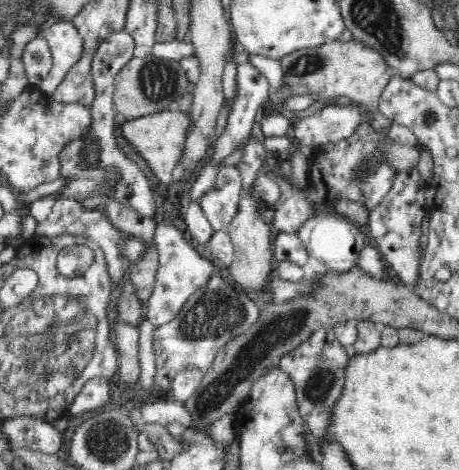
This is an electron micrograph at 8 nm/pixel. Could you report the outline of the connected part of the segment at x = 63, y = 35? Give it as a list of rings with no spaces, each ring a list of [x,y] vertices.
[[[60,19],[49,24],[49,28],[41,34],[50,46],[52,65],[48,75],[38,84],[44,94],[51,94],[65,75],[83,56],[85,42],[81,32],[72,20]]]

